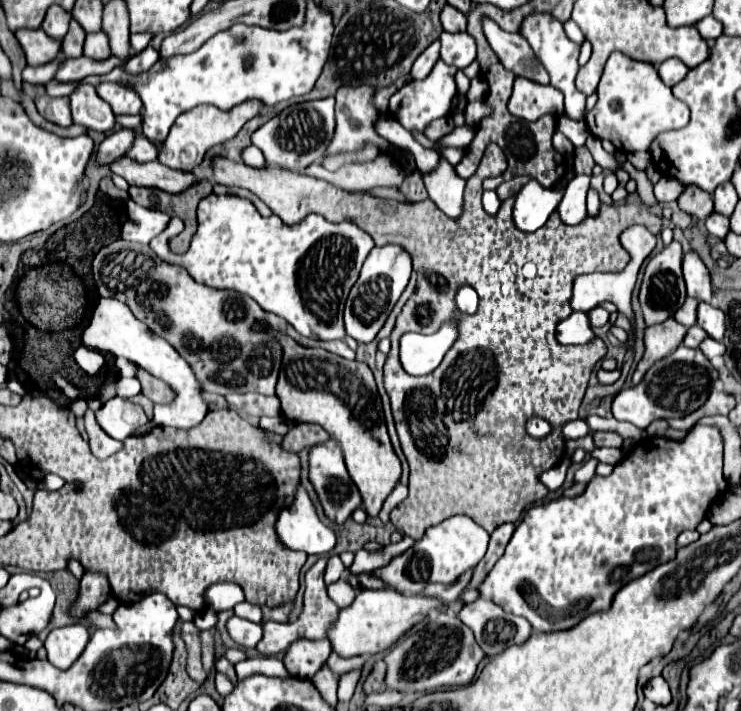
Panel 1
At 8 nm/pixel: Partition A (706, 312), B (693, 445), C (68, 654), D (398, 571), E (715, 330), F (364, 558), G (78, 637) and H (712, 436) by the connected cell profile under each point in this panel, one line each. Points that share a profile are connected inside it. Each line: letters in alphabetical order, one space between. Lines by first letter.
A E
B H
C G
D
F

